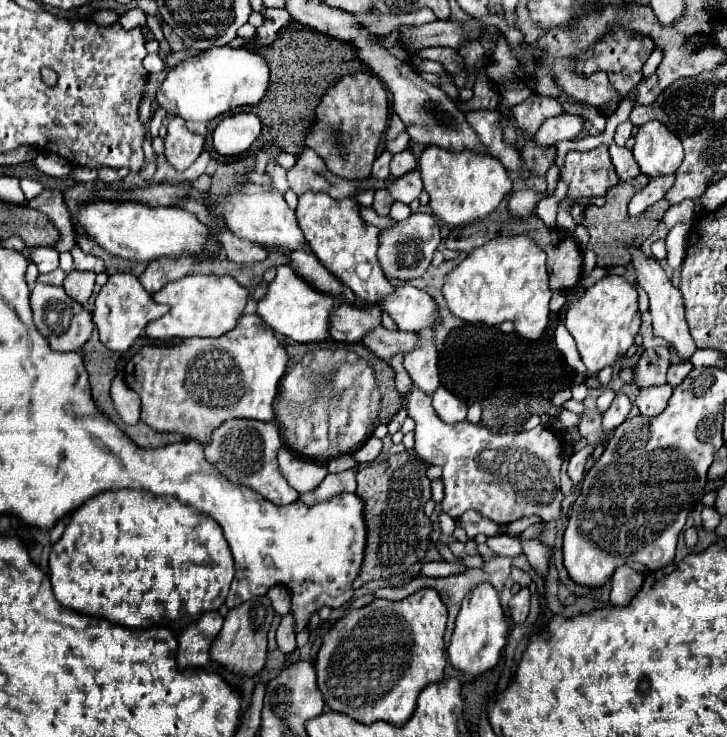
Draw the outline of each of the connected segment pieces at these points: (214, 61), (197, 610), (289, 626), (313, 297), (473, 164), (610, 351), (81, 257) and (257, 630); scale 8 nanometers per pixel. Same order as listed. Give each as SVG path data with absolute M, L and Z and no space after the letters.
M211 47L195 57L187 57L169 69L165 81L155 91L157 103L171 115L185 121L205 121L229 113L237 107L257 105L269 87L267 61L249 47Z
M137 489L107 491L107 493L99 493L99 495L91 497L77 511L73 511L73 515L69 517L69 523L65 527L63 537L53 545L51 555L49 555L49 579L51 579L53 593L55 593L59 603L63 603L65 607L71 607L75 611L83 611L85 615L97 615L97 617L107 619L111 623L119 623L123 627L153 627L153 625L195 623L195 619L199 619L199 615L203 615L207 611L217 611L225 603L229 585L233 581L233 573L235 573L235 569L233 569L231 549L227 547L227 541L223 537L221 527L215 521L211 521L211 517L207 519L207 515L199 515L195 509L175 501L173 497L155 497L149 491L137 491Z
M291 613L285 615L285 617L281 619L281 623L279 623L279 629L276 631L275 638L278 649L285 655L292 653L293 649L297 647L297 645L295 645L295 629L293 629L293 621L291 621L291 619L293 619Z
M289 265L277 267L277 275L273 283L269 283L267 293L257 303L257 315L277 333L297 341L297 343L315 343L325 341L329 337L329 311L335 307L335 299L323 295L307 285Z
M429 145L419 157L419 173L425 191L429 193L433 215L437 215L447 225L463 225L487 217L511 191L511 179L501 161L491 155L479 155L473 151L453 153Z
M607 275L597 281L565 313L565 327L573 335L589 373L601 371L607 365L615 365L615 361L621 359L635 343L639 325L641 313L637 307L637 291L621 275Z
M73 247L71 255L73 255L73 267L77 271L93 271L93 273L103 273L105 271L105 263L99 257L83 253L79 247Z
M267 595L253 597L247 603L235 607L225 617L223 629L215 637L215 643L211 645L211 661L219 663L221 667L229 669L231 673L239 677L253 677L265 667L267 659L267 633L273 623L273 607Z

